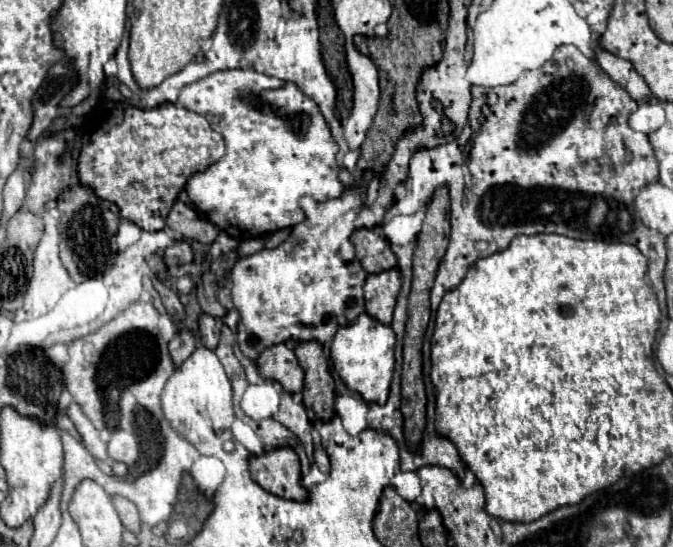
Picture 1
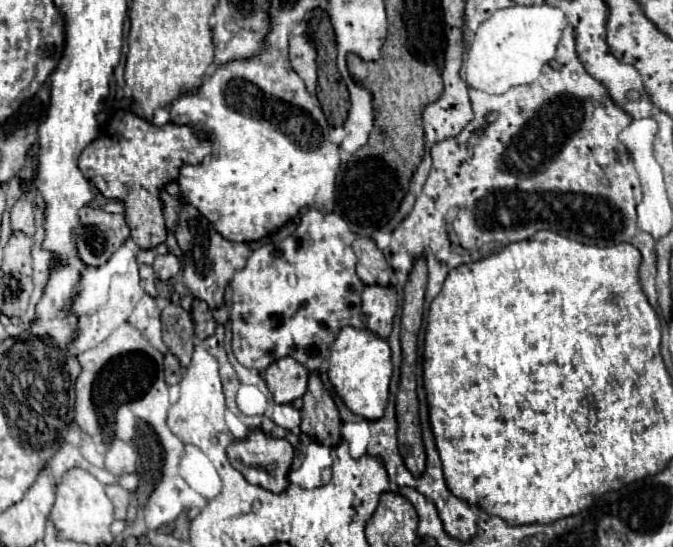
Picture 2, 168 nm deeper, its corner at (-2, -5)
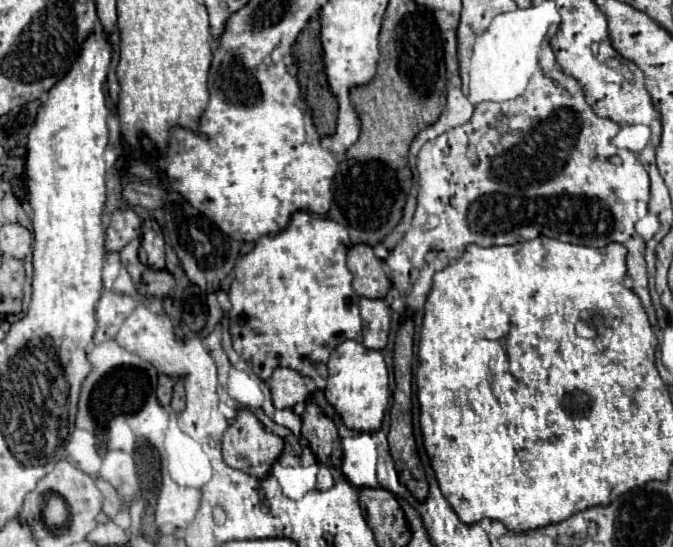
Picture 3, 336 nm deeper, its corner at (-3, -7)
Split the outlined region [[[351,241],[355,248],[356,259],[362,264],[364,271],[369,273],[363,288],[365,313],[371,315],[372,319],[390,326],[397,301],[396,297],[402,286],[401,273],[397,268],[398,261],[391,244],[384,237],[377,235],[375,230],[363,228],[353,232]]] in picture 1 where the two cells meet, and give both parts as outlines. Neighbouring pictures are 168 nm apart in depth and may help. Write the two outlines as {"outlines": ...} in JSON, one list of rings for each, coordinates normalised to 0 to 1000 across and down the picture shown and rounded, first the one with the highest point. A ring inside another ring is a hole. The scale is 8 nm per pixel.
{"outlines":[[[[532,419],[522,433],[527,453],[529,473],[548,501],[588,492],[591,477],[581,446],[571,433],[560,430],[557,420]]],[[[591,490],[547,501],[539,527],[542,572],[551,576],[553,583],[579,596],[596,523],[596,499]]]]}

